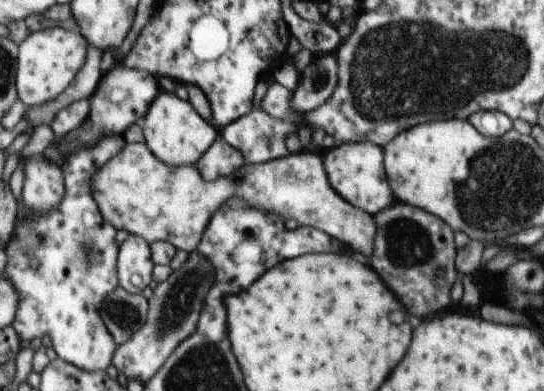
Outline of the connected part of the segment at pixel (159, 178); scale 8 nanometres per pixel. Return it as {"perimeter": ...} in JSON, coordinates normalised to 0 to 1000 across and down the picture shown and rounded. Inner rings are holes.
{"perimeter":[[[230,363],[222,389],[171,445],[167,491],[191,560],[208,583],[265,606],[274,624],[307,616],[347,647],[366,632],[390,552],[428,509],[509,547],[520,563],[546,563],[551,578],[590,586],[619,614],[634,614],[634,624],[649,624],[649,634],[675,660],[686,645],[686,550],[642,522],[610,478],[597,419],[583,394],[572,394],[572,384],[517,409],[456,419],[421,450],[377,465],[358,425],[311,425],[267,366]]]}

